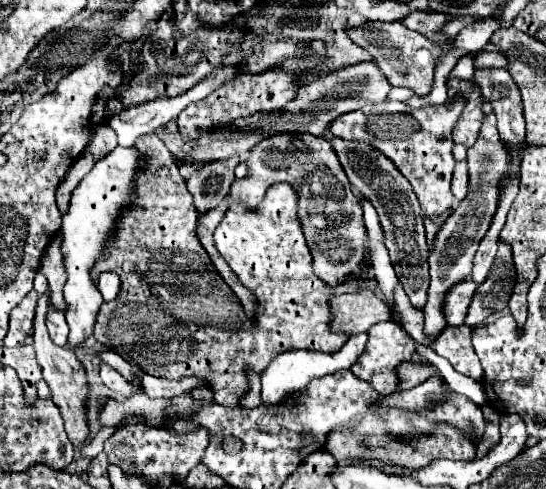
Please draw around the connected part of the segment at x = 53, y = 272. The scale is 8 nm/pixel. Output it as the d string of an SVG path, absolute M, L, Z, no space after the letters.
M53 239L49 243L49 247L45 249L45 255L43 255L43 261L41 261L41 267L39 271L47 277L49 281L49 291L51 291L51 301L53 305L57 305L57 309L63 309L65 311L65 301L63 301L63 285L65 285L65 269L63 269L63 263L61 263L61 253L59 253L59 241Z

